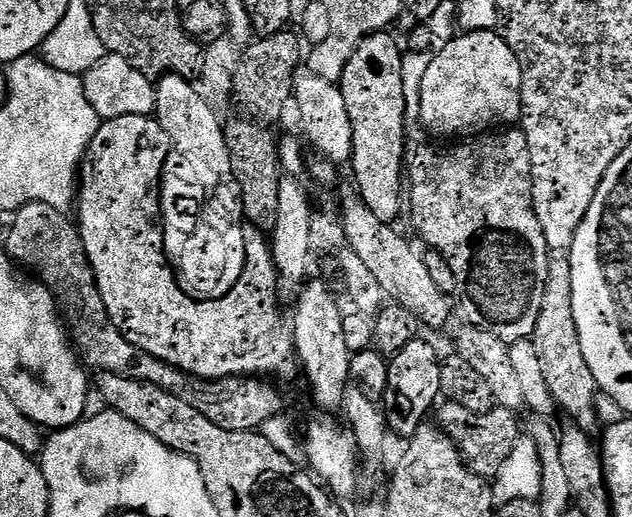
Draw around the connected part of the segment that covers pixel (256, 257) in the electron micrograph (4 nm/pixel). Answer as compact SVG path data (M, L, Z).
M124 115L111 121L103 120L80 166L80 184L76 189L76 232L82 238L82 251L90 264L97 300L98 297L102 300L102 305L110 316L109 324L126 338L129 345L135 345L140 351L171 365L173 369L201 379L204 374L210 373L210 367L206 367L206 357L216 349L214 343L212 347L206 347L206 323L252 323L250 319L246 319L246 315L242 317L244 309L250 309L250 305L234 307L232 303L258 301L266 303L264 307L270 309L272 301L280 301L280 278L270 255L269 240L259 230L250 227L247 228L244 252L247 266L244 279L237 284L237 288L228 290L221 300L213 301L193 301L176 294L173 287L174 278L164 260L164 237L160 232L155 210L150 210L150 196L155 196L156 182L162 172L167 148L166 135L153 116Z

